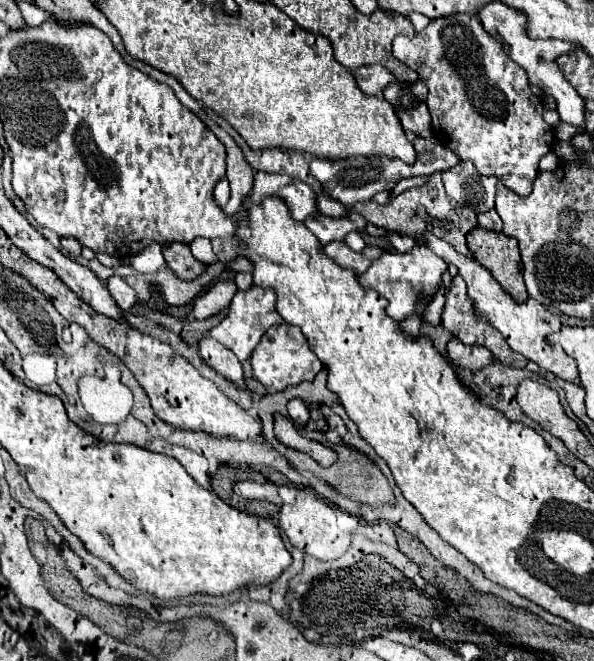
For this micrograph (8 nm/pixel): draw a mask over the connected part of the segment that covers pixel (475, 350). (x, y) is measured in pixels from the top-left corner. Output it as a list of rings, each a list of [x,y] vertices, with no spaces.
[[[458,338],[448,342],[448,356],[456,366],[470,372],[478,372],[478,368],[484,368],[496,360],[484,346],[466,346]]]

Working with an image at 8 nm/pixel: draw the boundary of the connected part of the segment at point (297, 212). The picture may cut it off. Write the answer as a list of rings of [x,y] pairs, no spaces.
[[[256,172],[250,202],[258,204],[258,200],[264,200],[266,196],[276,196],[284,204],[288,204],[290,216],[298,222],[318,212],[316,208],[316,194],[308,184],[304,184],[298,178],[286,176],[286,174],[268,174],[268,172]]]

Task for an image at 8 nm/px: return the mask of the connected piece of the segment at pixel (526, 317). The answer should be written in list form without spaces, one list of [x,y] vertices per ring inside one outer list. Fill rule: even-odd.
[[[426,232],[424,236],[424,244],[436,254],[440,256],[442,260],[446,260],[448,264],[454,264],[458,268],[458,274],[464,278],[466,286],[468,286],[468,294],[470,294],[470,300],[474,304],[474,314],[480,316],[480,318],[486,318],[486,322],[490,322],[508,342],[508,346],[514,350],[514,352],[520,352],[522,356],[526,356],[528,360],[536,362],[542,370],[548,370],[564,380],[572,380],[572,382],[578,382],[578,368],[576,368],[576,362],[558,346],[550,346],[544,342],[544,338],[550,334],[550,332],[556,332],[560,330],[562,322],[558,316],[554,316],[552,312],[548,312],[540,302],[536,302],[534,298],[528,298],[526,302],[514,302],[504,290],[502,286],[492,278],[492,274],[482,266],[478,264],[476,260],[472,258],[466,258],[462,254],[458,254],[450,244],[442,242],[438,236],[430,236],[430,232]]]

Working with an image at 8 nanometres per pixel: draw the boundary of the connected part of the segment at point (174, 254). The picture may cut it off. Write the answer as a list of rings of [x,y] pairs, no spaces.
[[[180,242],[166,244],[166,246],[162,248],[162,254],[164,254],[166,266],[168,266],[178,278],[192,280],[192,278],[196,278],[200,272],[204,272],[204,268],[202,268],[204,264],[198,262],[198,260],[192,256],[188,244],[180,244]]]

